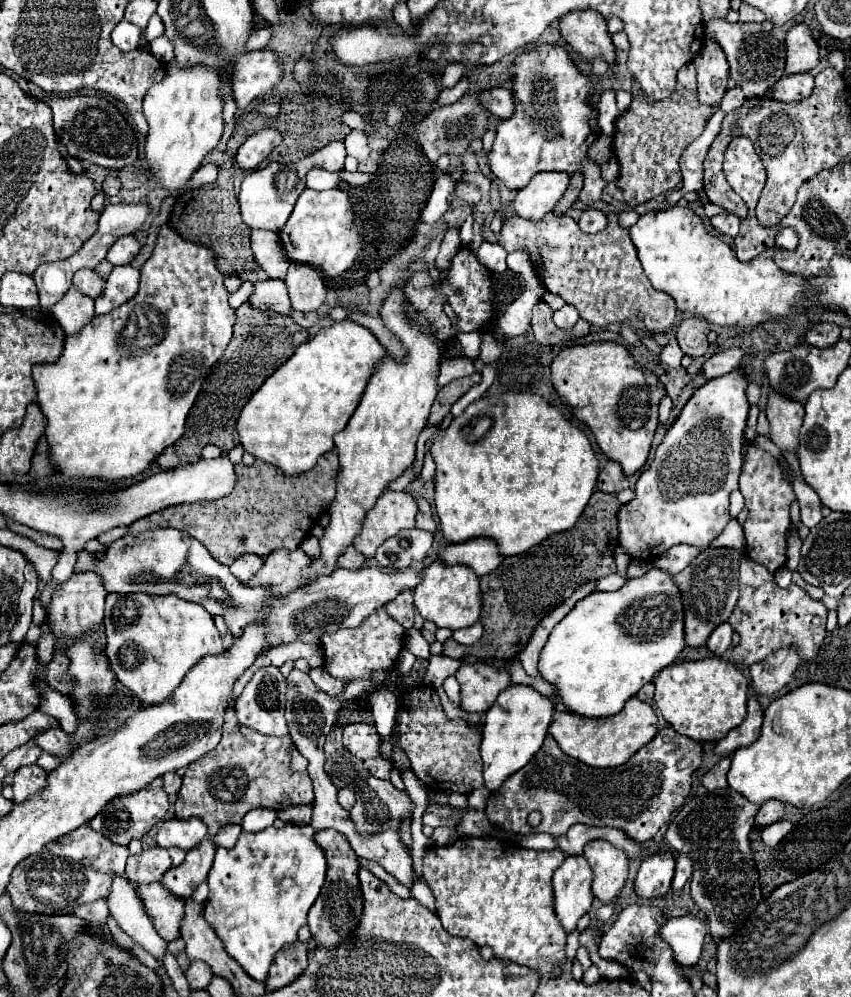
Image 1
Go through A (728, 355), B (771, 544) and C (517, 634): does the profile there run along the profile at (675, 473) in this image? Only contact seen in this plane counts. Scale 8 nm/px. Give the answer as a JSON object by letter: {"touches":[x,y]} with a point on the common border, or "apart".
{"A":{"touches":[725,374]},"B":{"touches":[740,472]},"C":{"touches":[617,525]}}

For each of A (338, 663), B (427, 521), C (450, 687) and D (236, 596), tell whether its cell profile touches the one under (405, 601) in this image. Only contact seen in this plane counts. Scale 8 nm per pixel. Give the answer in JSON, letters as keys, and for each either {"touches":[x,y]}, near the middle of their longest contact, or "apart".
{"A":{"touches":[394,618]},"B":"apart","C":"apart","D":{"touches":[395,596]}}

